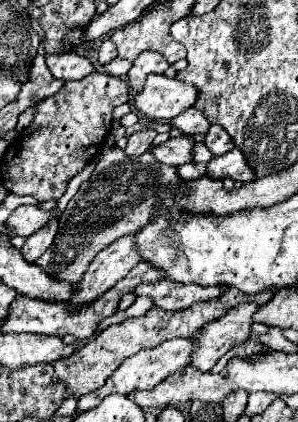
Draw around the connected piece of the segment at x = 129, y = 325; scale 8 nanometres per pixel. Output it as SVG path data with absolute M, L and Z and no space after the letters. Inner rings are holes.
M226 288L218 298L206 300L206 302L198 302L198 304L186 308L186 310L168 312L168 310L162 310L162 308L158 308L158 306L152 306L144 316L128 318L128 320L124 320L124 322L120 322L120 324L108 326L108 328L102 330L96 338L92 338L86 346L82 346L78 352L74 352L74 356L70 356L70 358L66 358L66 360L56 360L56 362L54 362L54 380L64 380L64 382L68 384L66 396L70 396L70 394L84 396L84 394L88 394L88 392L98 390L98 388L104 384L104 380L106 380L126 358L134 356L136 352L140 352L140 350L144 350L144 348L154 348L154 346L158 346L158 344L162 344L162 342L166 342L166 340L170 340L170 338L192 338L196 330L200 330L204 324L208 324L208 322L212 322L212 320L218 320L218 316L222 316L228 308L232 308L232 306L236 306L236 304L240 304L240 302L254 302L254 304L260 306L260 304L266 304L266 302L272 298L272 294L274 294L272 288L262 290L262 292L258 292L258 294L242 294L242 292L238 292L236 288Z

